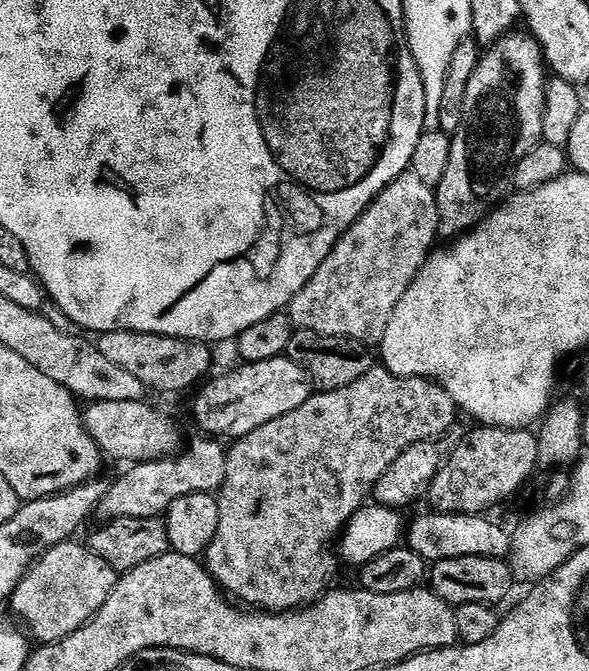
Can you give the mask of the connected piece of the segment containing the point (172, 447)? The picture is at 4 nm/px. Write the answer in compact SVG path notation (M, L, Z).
M144 400L134 402L89 403L83 409L84 425L105 457L128 462L166 460L180 451L180 432L160 412L155 412Z

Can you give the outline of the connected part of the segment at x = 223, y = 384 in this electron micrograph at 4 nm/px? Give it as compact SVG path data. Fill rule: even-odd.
M287 355L253 364L241 363L239 367L217 380L209 379L195 393L196 405L192 412L196 415L197 426L202 431L209 432L204 433L209 437L245 436L250 434L250 430L258 430L258 426L266 426L266 422L274 422L274 418L282 418L282 414L290 414L290 410L298 410L298 406L302 406L302 402L309 398L308 376L294 366Z

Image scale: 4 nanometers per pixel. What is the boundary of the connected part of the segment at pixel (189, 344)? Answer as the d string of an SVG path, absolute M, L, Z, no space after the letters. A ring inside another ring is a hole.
M105 332L99 337L98 347L109 362L114 362L114 366L138 378L145 389L152 391L153 388L156 392L195 389L212 368L213 349L207 344L201 344L199 340L179 340L173 336L159 336L149 332Z

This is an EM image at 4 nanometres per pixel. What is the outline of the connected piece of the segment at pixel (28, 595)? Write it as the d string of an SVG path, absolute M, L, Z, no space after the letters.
M76 542L54 546L41 560L36 561L10 597L11 611L23 621L33 637L36 635L40 639L41 645L56 644L82 630L82 626L89 624L98 610L106 606L106 598L110 598L118 579L110 562L98 558L91 547L84 545L83 548L72 543Z

